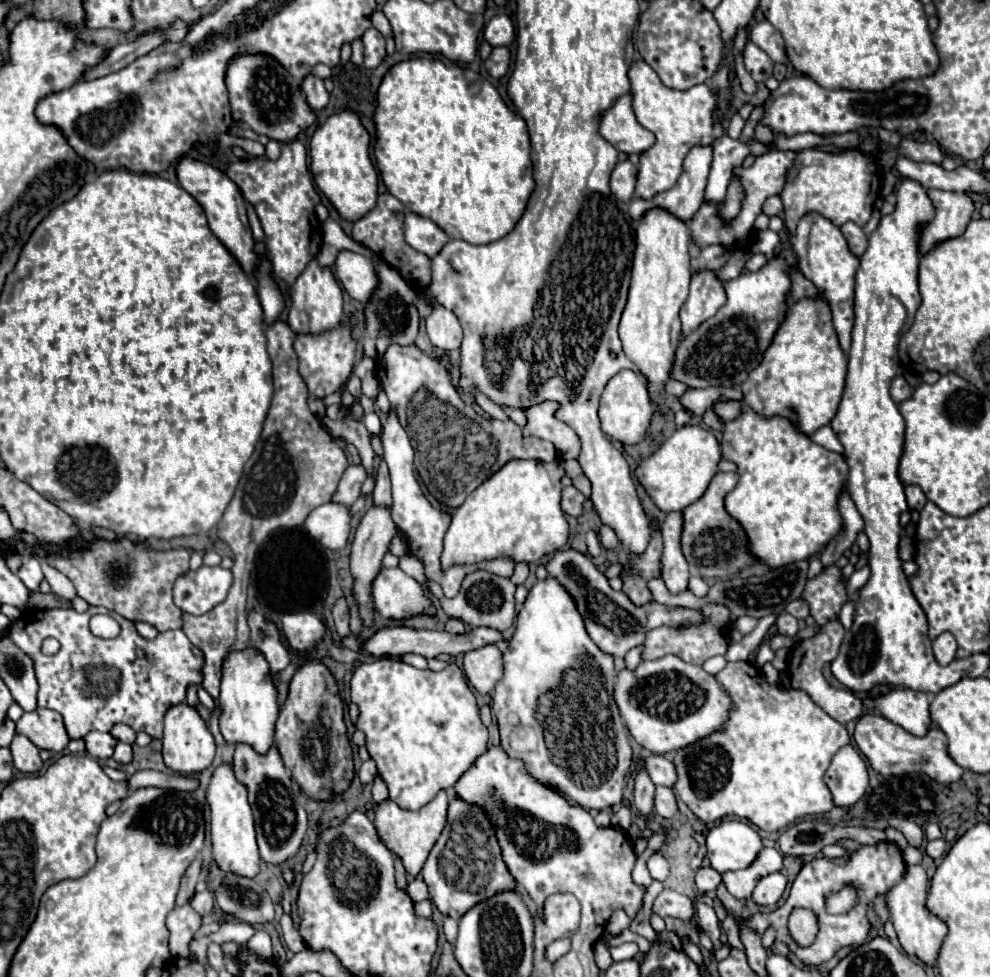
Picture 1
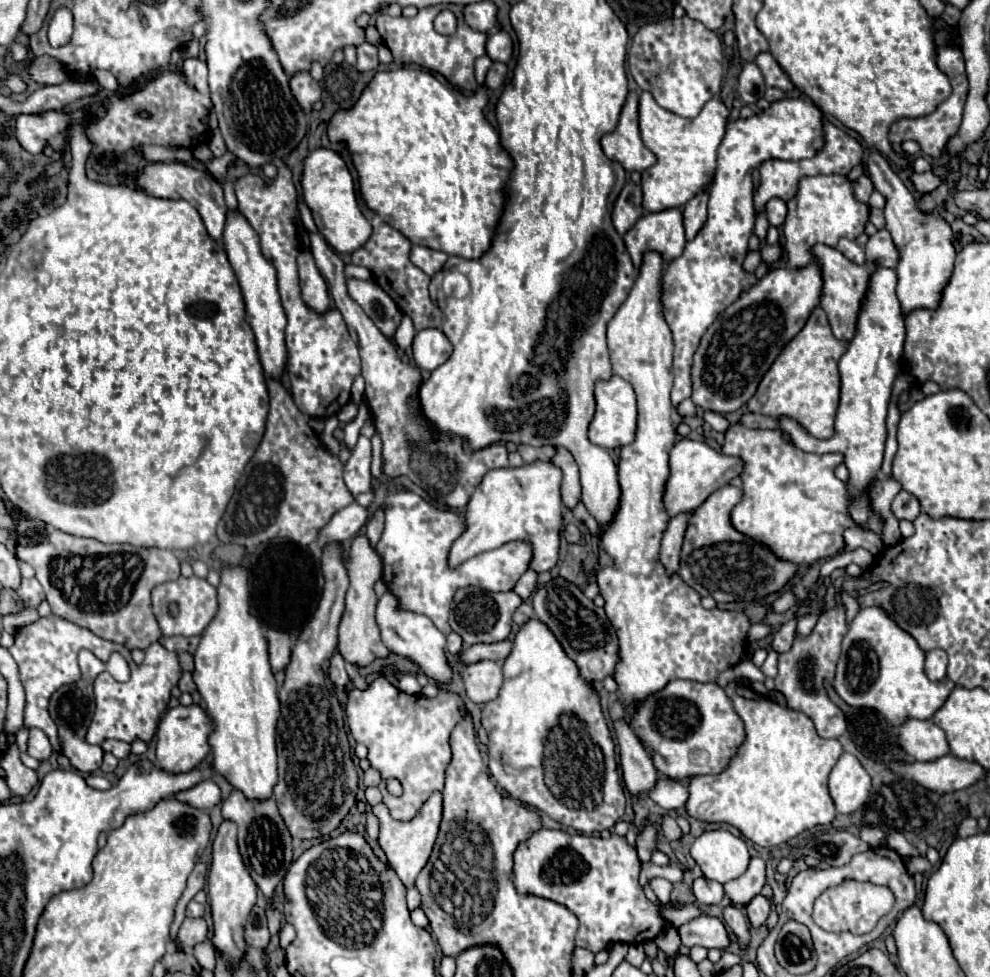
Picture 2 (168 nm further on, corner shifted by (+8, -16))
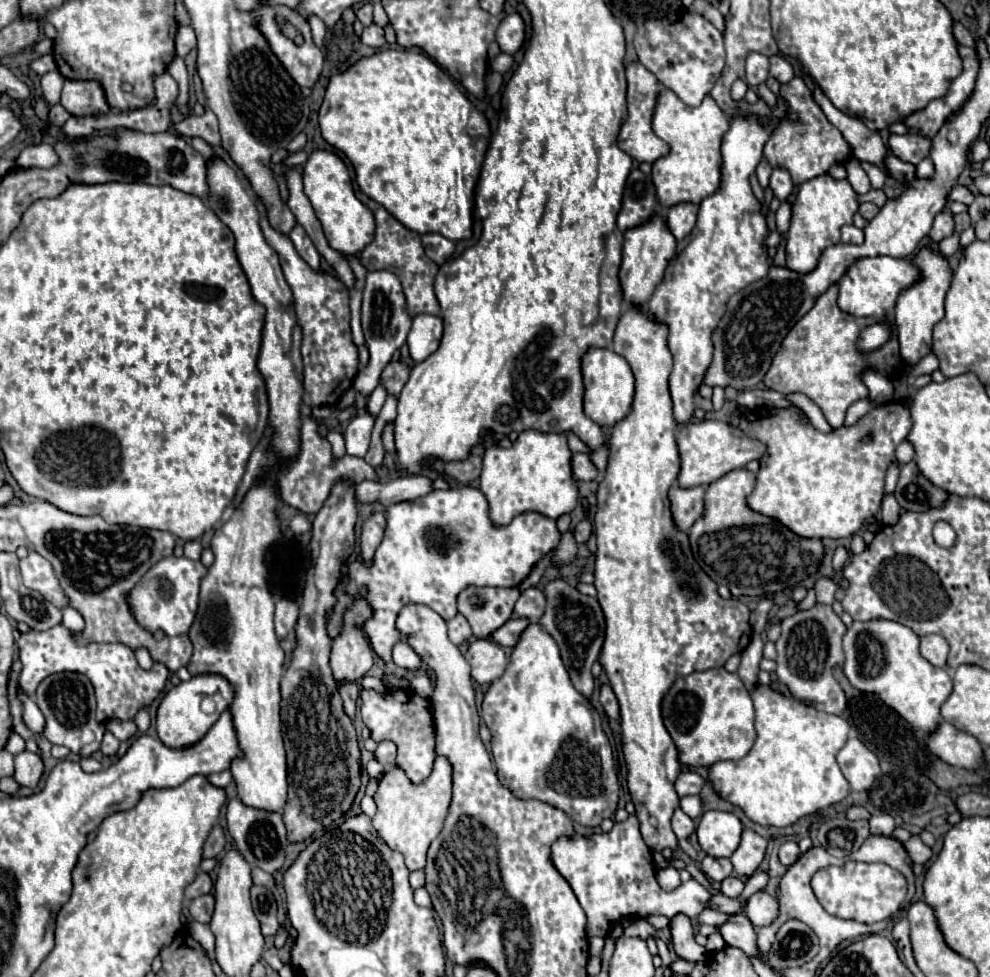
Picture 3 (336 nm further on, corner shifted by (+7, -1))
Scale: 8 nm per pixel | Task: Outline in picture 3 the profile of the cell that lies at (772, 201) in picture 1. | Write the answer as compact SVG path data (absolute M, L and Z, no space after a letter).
M783 167L773 169L773 173L771 173L771 189L773 189L775 197L781 199L781 201L785 201L791 195L793 183L791 183L791 177L789 177L787 169L783 169Z

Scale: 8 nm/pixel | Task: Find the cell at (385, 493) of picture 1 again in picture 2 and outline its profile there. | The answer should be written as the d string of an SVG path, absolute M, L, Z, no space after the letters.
M380 506L380 508L376 508L376 510L372 512L370 520L366 522L366 536L370 538L370 544L372 544L372 546L380 540L382 530L384 530L384 510L382 510L382 506Z

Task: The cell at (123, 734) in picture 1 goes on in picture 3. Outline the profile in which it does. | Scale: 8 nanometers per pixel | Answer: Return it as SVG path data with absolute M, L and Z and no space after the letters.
M111 719L111 721L105 723L105 727L107 727L117 739L121 739L121 741L129 739L129 737L137 731L135 721L115 721L115 719Z

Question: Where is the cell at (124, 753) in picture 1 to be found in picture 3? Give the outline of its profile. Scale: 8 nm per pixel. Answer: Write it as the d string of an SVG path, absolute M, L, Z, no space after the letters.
M105 731L103 741L101 741L101 751L103 751L103 755L115 755L117 749L119 749L119 739L117 739L111 731Z

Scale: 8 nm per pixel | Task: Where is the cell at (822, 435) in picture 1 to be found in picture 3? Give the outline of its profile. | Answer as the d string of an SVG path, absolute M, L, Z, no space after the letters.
M885 495L883 505L881 505L881 521L883 521L883 525L893 525L899 519L899 511L901 511L901 507L897 505L895 497Z

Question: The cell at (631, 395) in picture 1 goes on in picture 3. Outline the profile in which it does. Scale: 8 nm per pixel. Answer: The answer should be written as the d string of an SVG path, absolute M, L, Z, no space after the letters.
M587 349L587 353L581 357L581 373L585 385L585 415L601 427L613 427L619 419L623 419L629 413L635 393L635 379L629 363L611 349Z

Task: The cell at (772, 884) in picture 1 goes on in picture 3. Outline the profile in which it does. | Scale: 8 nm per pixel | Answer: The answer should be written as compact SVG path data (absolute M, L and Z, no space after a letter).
M757 891L747 903L747 917L757 929L771 925L771 921L775 921L777 915L779 915L779 901L767 895L765 891Z

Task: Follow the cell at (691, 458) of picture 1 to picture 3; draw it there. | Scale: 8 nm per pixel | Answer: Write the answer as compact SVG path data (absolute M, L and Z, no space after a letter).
M701 421L701 423L687 423L677 435L677 447L681 455L681 471L679 471L679 485L681 487L695 487L695 485L709 485L723 477L733 469L745 467L753 459L761 459L767 447L747 437L739 427L733 427L723 421Z

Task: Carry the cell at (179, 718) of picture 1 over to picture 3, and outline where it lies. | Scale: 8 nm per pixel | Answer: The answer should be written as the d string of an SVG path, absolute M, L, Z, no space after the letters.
M215 673L193 675L189 681L181 681L173 687L159 703L157 709L157 733L159 739L169 747L189 747L197 743L209 727L219 719L219 715L231 705L235 693L225 677Z

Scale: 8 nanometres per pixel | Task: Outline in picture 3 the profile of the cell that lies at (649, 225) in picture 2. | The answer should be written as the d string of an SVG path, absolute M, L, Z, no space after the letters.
M655 215L651 221L625 231L625 245L623 245L623 263L619 271L623 301L631 307L645 307L645 303L651 299L651 293L655 291L655 285L663 281L663 271L671 257L675 255L677 241L669 233L665 219Z

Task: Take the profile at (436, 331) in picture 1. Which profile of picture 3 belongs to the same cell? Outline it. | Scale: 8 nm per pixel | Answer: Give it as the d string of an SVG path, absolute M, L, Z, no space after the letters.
M419 315L413 319L413 327L407 335L407 345L411 359L415 363L427 359L437 351L443 335L443 321L435 315Z

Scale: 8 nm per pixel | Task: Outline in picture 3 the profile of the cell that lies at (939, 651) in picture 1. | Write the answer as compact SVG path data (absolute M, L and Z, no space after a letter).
M925 635L921 637L921 655L935 667L945 667L947 655L949 655L949 645L941 635Z

